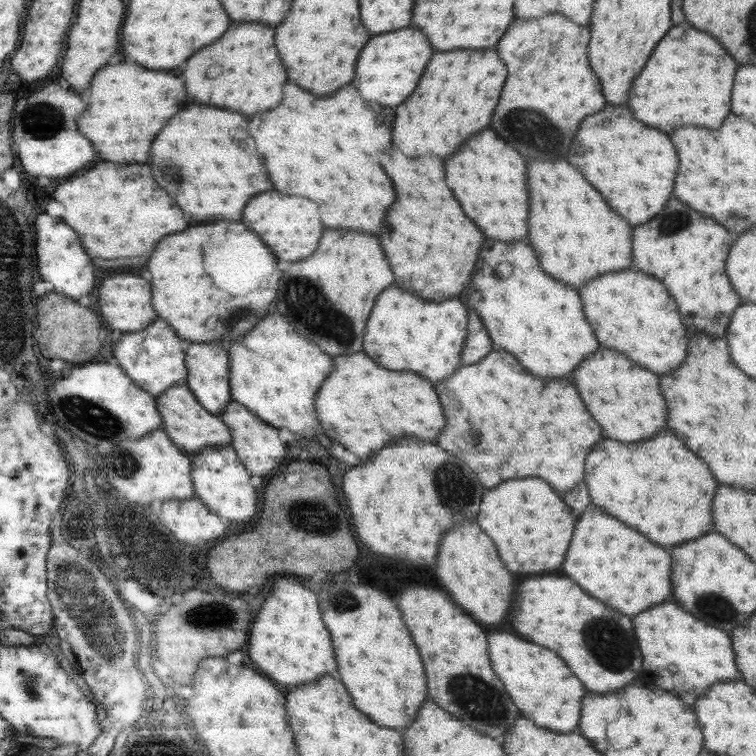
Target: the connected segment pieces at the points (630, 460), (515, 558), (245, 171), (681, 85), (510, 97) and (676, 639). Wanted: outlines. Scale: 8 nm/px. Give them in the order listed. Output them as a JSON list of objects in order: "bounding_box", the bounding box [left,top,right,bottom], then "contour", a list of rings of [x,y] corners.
[{"bounding_box":[584,430,718,546],"contour":[[[666,430],[634,444],[600,440],[590,460],[586,460],[584,481],[592,504],[606,508],[610,516],[618,516],[626,524],[634,524],[638,532],[646,532],[658,544],[676,546],[712,530],[710,502],[718,482],[710,474],[708,464]]]},{"bounding_box":[478,478,576,574],"contour":[[[524,478],[508,480],[506,484],[498,484],[498,488],[488,490],[482,498],[478,524],[498,540],[498,552],[502,552],[502,560],[506,560],[506,568],[510,568],[510,572],[546,574],[558,570],[564,562],[576,518],[548,482],[540,478]]]},{"bounding_box":[150,104,272,222],"contour":[[[190,104],[154,140],[150,170],[158,176],[158,184],[194,218],[240,222],[246,202],[264,190],[272,190],[264,160],[258,156],[254,138],[246,128],[248,120],[240,112]]]},{"bounding_box":[628,22,736,132],"contour":[[[682,22],[670,28],[666,40],[654,48],[650,64],[634,78],[628,104],[638,120],[652,128],[662,128],[662,132],[672,132],[686,124],[720,128],[730,114],[730,90],[736,68],[736,60],[712,36]]]},{"bounding_box":[492,14,606,160],"contour":[[[562,14],[544,16],[540,20],[516,20],[502,36],[498,52],[502,52],[502,60],[510,64],[510,80],[506,80],[506,88],[502,90],[502,104],[498,104],[498,112],[494,112],[492,128],[498,128],[498,132],[502,132],[502,136],[506,136],[506,140],[510,140],[510,144],[514,144],[514,148],[518,148],[522,156],[526,156],[526,160],[564,158],[570,150],[582,118],[604,108],[606,100],[600,80],[588,64],[588,40],[588,28],[576,26]]]},{"bounding_box":[634,600,738,696],"contour":[[[666,600],[636,616],[634,632],[638,632],[638,644],[642,644],[642,656],[646,656],[646,672],[658,688],[698,696],[711,684],[731,681],[738,676],[730,636],[696,620],[672,600]]]}]

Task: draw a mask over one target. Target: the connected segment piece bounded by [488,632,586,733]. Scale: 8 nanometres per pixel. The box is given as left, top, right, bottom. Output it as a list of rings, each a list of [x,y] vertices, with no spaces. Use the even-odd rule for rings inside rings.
[[[492,632],[488,640],[494,672],[502,676],[506,692],[514,696],[514,704],[522,708],[522,714],[530,716],[530,720],[538,720],[542,728],[554,728],[554,732],[577,731],[581,720],[580,698],[586,696],[585,684],[582,684],[574,674],[570,674],[562,658],[558,658],[548,648],[524,642],[514,634],[506,632]]]

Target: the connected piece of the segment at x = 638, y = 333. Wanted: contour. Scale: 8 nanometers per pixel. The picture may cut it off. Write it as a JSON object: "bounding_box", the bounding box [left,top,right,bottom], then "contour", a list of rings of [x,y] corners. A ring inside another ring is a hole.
{"bounding_box":[577,267,686,374],"contour":[[[632,267],[601,274],[589,283],[577,291],[584,305],[586,321],[592,325],[597,339],[602,340],[600,346],[618,348],[618,352],[626,352],[630,360],[638,360],[638,364],[646,364],[658,374],[666,374],[680,366],[686,356],[686,330],[674,298],[660,280],[636,272]]]}

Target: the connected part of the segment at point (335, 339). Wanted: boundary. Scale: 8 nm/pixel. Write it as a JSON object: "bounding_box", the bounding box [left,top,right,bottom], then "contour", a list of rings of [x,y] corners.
{"bounding_box":[276,230,394,356],"contour":[[[326,230],[318,252],[290,268],[278,280],[276,310],[294,320],[294,328],[314,344],[322,344],[330,356],[354,354],[364,348],[365,326],[376,298],[394,282],[394,274],[378,244],[378,238],[366,232]]]}

